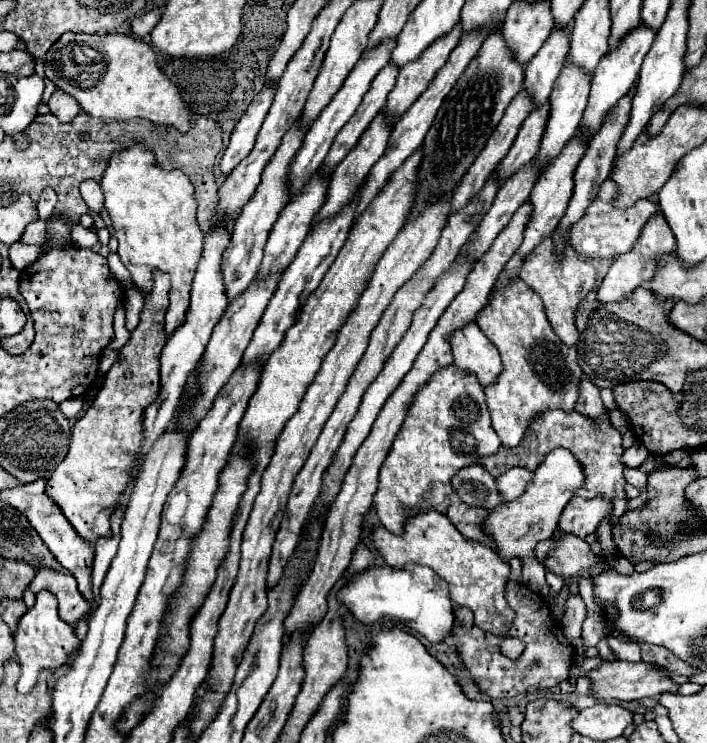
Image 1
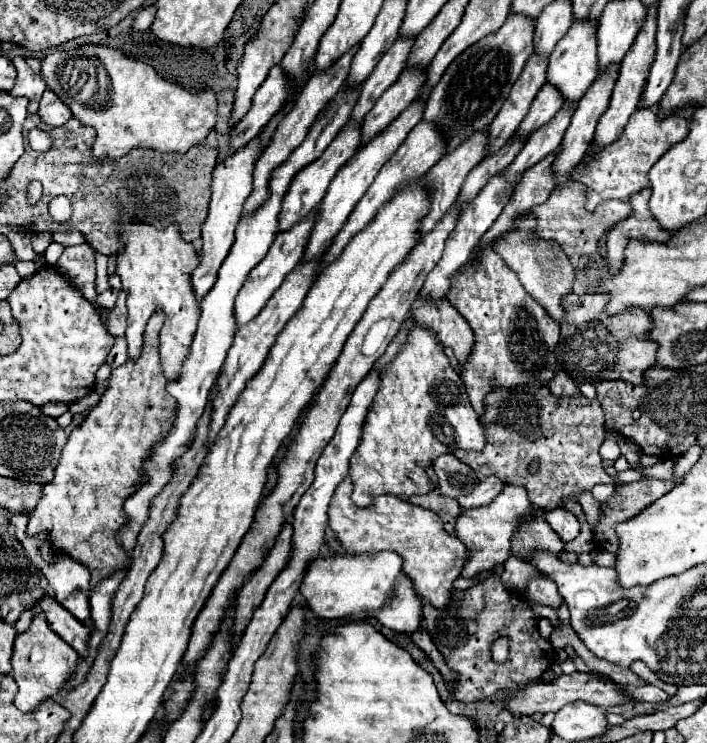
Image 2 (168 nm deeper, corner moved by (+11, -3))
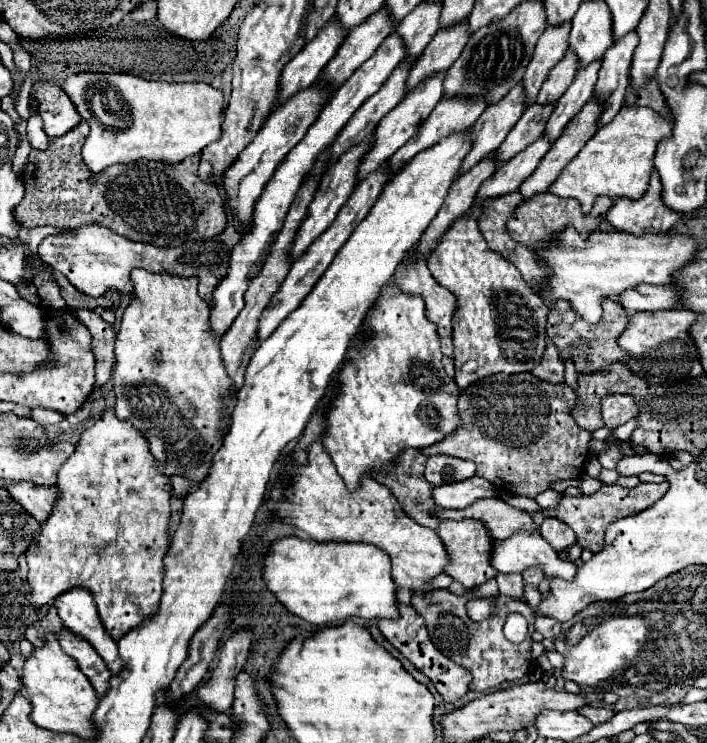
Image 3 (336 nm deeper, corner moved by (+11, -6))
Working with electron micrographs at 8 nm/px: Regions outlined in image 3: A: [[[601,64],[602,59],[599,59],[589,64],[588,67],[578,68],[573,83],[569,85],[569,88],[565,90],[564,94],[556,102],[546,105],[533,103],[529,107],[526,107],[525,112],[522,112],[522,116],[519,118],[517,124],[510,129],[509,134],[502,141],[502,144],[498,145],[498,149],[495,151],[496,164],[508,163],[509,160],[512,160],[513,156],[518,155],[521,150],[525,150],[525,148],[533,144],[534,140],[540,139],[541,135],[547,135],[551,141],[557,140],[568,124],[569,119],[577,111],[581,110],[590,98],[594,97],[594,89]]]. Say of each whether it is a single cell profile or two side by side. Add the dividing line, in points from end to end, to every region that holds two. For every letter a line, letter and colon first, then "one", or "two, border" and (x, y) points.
A: two, border (556, 102), (546, 121), (544, 134)

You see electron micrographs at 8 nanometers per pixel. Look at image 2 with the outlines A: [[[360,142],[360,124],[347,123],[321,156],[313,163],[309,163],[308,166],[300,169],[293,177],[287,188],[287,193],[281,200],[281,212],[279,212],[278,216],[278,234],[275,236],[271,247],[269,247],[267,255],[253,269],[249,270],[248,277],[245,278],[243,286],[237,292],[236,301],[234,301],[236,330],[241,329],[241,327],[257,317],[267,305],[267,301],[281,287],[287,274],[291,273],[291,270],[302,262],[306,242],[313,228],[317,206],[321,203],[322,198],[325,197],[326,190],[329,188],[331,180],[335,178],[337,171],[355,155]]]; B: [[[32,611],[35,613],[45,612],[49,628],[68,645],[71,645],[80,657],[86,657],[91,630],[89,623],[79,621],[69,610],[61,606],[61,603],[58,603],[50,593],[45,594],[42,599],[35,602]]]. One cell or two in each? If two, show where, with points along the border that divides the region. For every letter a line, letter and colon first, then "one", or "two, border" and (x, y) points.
A: two, border (315, 210), (291, 228), (278, 233)
B: one

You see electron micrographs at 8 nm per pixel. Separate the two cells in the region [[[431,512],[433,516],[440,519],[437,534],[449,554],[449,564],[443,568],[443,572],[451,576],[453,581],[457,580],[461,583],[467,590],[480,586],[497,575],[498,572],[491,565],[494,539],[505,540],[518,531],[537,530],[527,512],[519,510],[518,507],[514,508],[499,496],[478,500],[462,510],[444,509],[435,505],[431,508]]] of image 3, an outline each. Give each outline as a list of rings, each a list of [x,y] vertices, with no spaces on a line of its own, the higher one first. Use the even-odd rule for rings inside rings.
[[[499,496],[478,500],[478,502],[473,502],[468,508],[462,508],[462,510],[444,509],[435,505],[431,508],[431,512],[433,516],[442,520],[479,520],[489,531],[491,538],[497,540],[509,539],[509,536],[518,531],[537,530],[527,512],[519,510],[518,507],[514,508]]]
[[[440,519],[437,534],[449,554],[449,564],[443,568],[443,572],[447,576],[451,576],[453,581],[457,580],[463,585],[463,588],[469,590],[475,588],[475,586],[480,586],[486,580],[495,578],[498,572],[491,565],[491,549],[494,539],[491,538],[489,531],[485,529],[481,521],[474,519],[459,521]]]

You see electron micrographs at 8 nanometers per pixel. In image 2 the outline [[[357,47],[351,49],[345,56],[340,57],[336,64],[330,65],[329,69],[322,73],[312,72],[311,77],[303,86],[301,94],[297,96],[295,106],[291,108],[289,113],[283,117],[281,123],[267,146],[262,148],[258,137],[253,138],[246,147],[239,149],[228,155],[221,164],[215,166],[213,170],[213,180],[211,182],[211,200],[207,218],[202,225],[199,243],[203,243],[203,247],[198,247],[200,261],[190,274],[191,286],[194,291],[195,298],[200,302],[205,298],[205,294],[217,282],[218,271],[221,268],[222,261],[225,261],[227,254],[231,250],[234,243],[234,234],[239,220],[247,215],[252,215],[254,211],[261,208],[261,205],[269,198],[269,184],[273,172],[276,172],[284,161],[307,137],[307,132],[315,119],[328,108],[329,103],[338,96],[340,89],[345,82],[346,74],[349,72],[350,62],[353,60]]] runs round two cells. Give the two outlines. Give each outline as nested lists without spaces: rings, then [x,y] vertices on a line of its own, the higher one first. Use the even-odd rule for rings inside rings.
[[[357,47],[351,49],[345,53],[345,56],[340,57],[340,60],[336,61],[336,64],[330,65],[329,69],[322,73],[312,72],[311,77],[309,77],[309,80],[303,86],[301,94],[296,97],[297,101],[295,102],[295,106],[283,117],[281,123],[279,123],[279,126],[275,129],[269,144],[264,147],[261,156],[258,156],[257,161],[255,161],[252,174],[253,189],[249,197],[244,201],[241,219],[247,215],[252,215],[254,211],[261,208],[261,205],[267,201],[270,194],[269,184],[273,172],[276,172],[277,168],[283,165],[284,161],[289,159],[291,153],[303,143],[315,119],[328,108],[329,103],[334,100],[334,97],[338,96],[343,82],[345,82],[346,74],[349,72],[350,62],[353,60],[356,51]]]
[[[258,137],[253,138],[246,147],[239,149],[228,155],[221,164],[215,166],[213,170],[213,180],[211,182],[211,200],[207,218],[202,225],[199,243],[203,243],[203,247],[198,247],[200,261],[190,274],[191,286],[194,291],[195,298],[200,302],[205,298],[205,294],[217,282],[218,271],[221,268],[222,261],[225,261],[227,254],[231,250],[234,243],[234,234],[236,226],[241,219],[244,201],[251,194],[253,189],[253,169],[258,156],[261,156],[262,145],[258,142]]]

